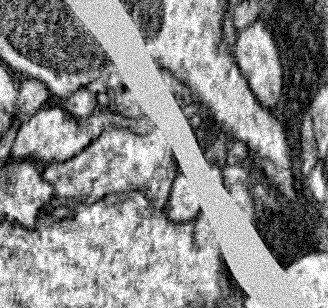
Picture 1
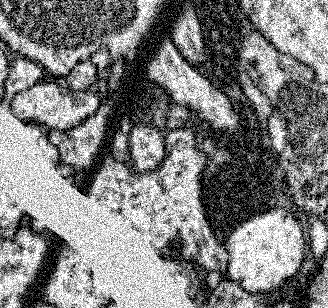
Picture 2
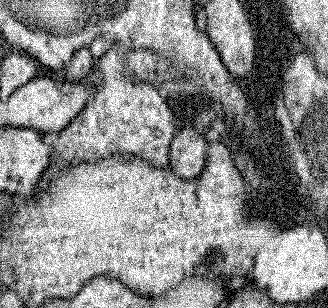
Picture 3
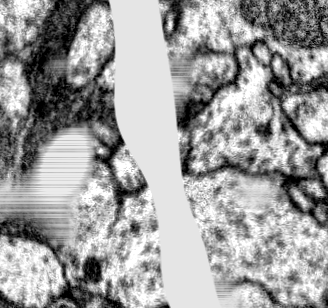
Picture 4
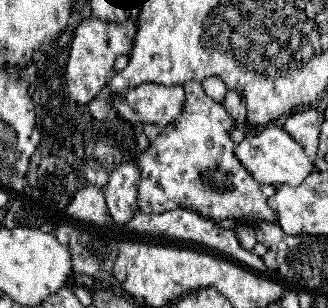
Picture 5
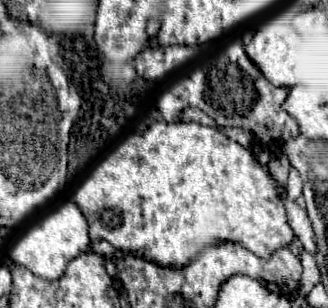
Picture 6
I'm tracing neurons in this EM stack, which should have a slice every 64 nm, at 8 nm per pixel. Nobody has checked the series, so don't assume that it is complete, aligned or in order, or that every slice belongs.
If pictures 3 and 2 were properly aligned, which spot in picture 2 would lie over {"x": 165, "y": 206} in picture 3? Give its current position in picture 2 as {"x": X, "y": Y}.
{"x": 131, "y": 195}

